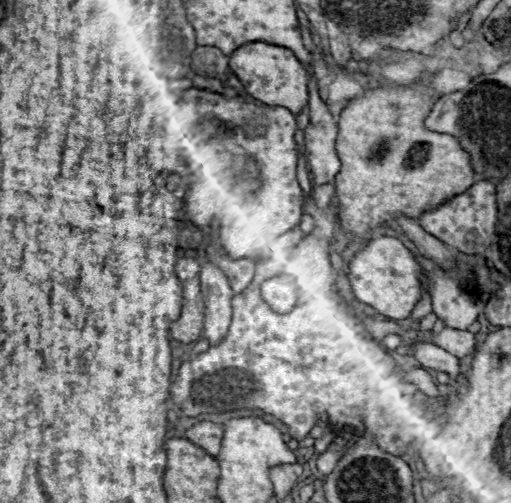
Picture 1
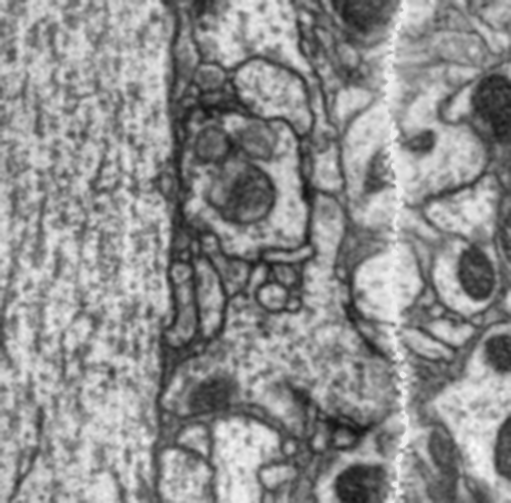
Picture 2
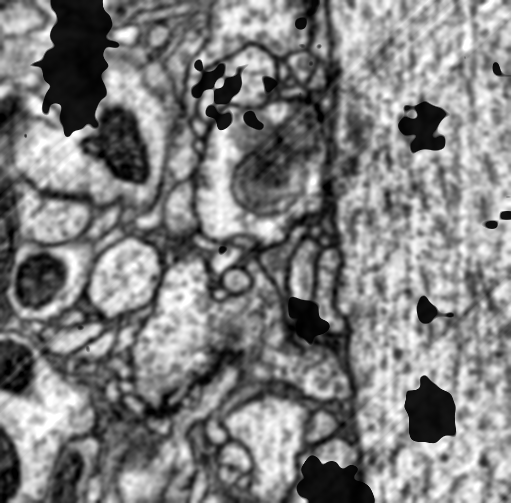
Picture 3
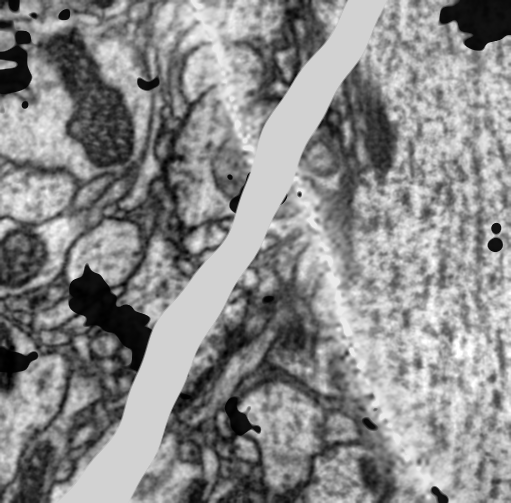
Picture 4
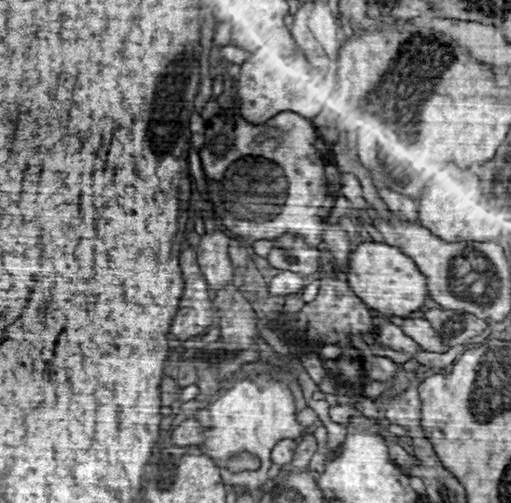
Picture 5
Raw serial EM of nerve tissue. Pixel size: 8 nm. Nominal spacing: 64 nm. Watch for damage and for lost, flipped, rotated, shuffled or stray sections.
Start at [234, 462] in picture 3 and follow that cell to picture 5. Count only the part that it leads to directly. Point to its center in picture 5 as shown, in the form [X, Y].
[283, 453]

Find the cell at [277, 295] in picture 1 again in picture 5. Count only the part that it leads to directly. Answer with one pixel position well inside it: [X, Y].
[286, 285]

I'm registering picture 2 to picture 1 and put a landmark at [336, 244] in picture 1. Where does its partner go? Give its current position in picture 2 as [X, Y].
[340, 261]

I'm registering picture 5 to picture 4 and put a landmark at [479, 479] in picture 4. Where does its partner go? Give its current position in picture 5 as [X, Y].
[71, 463]

